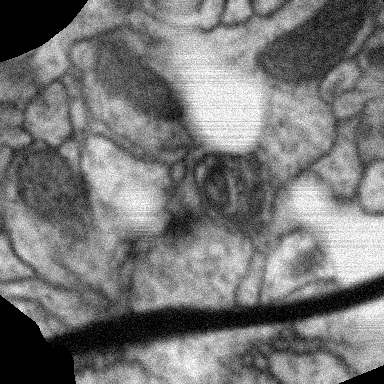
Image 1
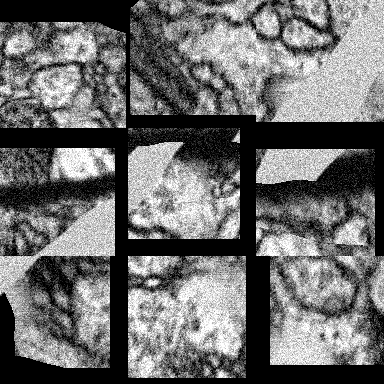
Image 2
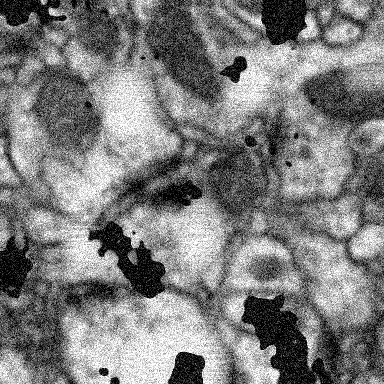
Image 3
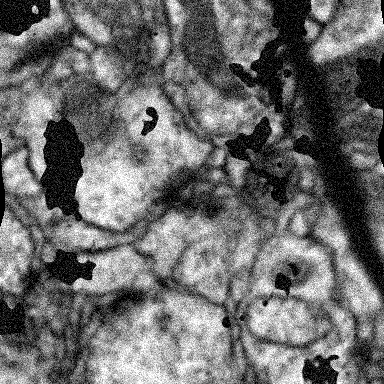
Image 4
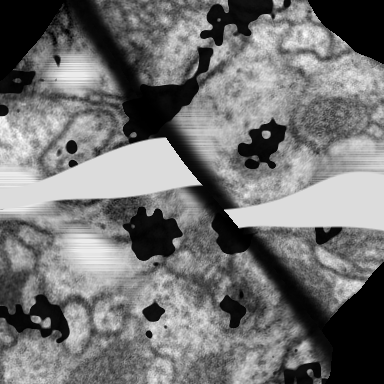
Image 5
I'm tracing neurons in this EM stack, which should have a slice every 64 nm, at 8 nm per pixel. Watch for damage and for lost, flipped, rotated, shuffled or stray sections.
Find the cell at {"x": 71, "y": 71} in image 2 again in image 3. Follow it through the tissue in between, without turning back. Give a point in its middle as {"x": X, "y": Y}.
{"x": 85, "y": 60}

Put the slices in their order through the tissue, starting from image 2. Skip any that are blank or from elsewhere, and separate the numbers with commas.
2, 1, 3, 4, 5

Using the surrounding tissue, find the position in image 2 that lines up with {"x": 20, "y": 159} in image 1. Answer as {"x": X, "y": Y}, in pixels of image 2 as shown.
{"x": 9, "y": 106}

